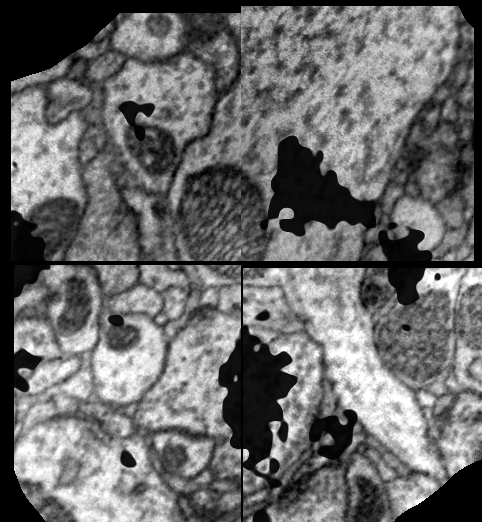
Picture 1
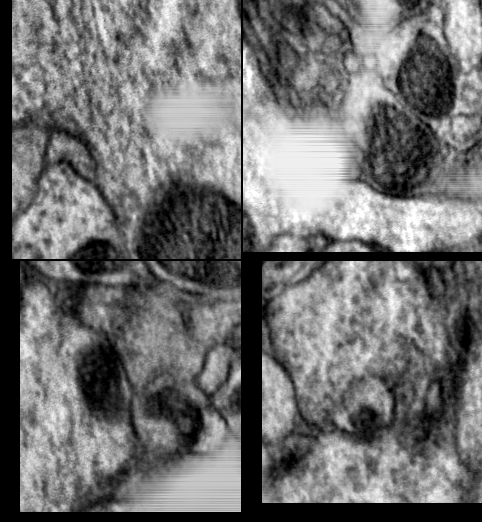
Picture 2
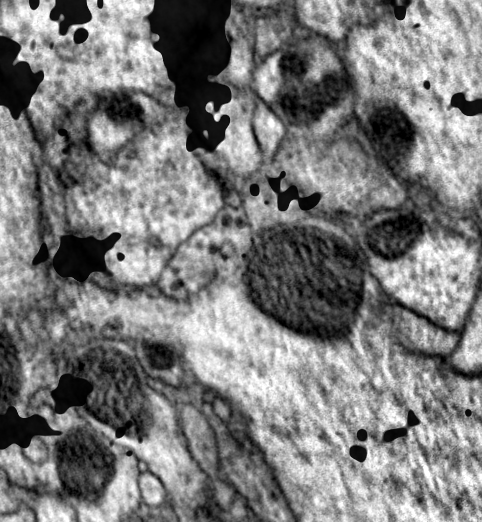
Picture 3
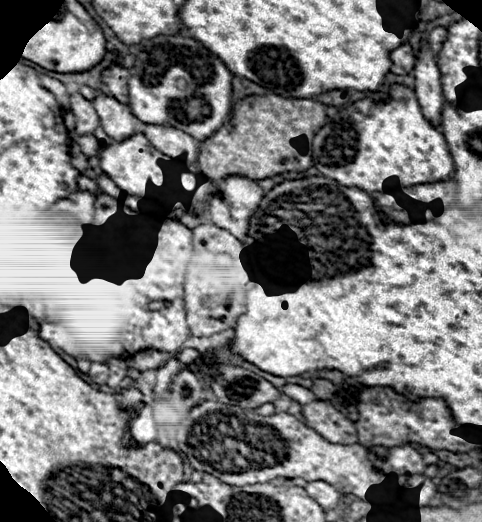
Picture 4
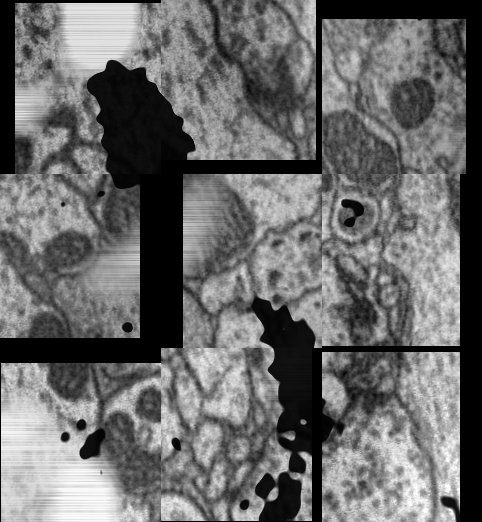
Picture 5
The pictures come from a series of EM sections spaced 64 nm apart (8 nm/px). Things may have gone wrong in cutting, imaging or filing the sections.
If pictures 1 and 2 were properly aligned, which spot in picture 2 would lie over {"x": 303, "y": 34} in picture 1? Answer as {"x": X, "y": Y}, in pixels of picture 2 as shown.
{"x": 110, "y": 62}

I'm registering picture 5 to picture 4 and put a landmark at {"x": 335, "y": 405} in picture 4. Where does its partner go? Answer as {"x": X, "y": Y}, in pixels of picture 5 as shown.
{"x": 284, "y": 81}

